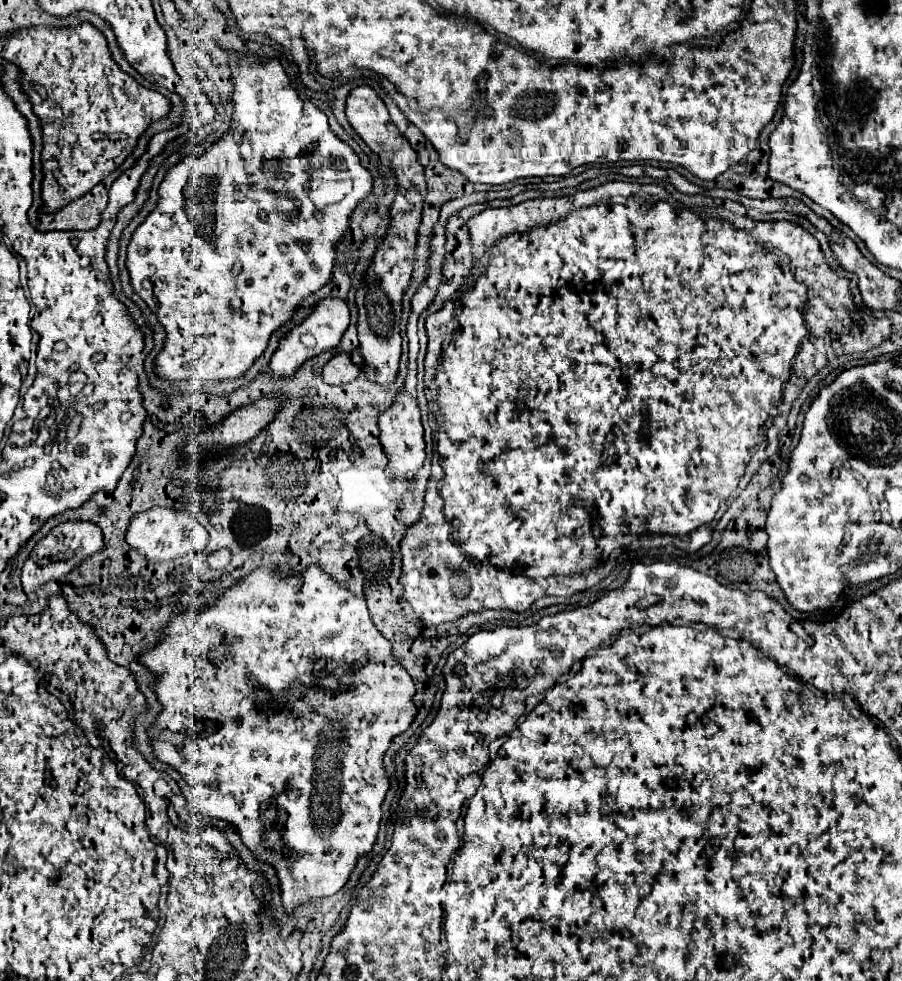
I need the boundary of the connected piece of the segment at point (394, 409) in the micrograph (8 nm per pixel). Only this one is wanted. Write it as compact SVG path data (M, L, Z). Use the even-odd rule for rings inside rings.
M409 358L409 372L405 376L405 388L399 396L395 396L395 404L391 404L391 408L387 408L387 412L379 414L379 430L381 430L381 444L383 450L389 458L389 472L397 474L397 476L407 476L407 474L415 474L425 460L425 442L423 442L423 426L421 426L421 414L417 408L417 368L415 368L415 360Z

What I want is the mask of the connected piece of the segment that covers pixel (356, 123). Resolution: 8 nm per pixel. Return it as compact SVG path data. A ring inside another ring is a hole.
M369 86L351 90L347 98L347 120L375 154L395 152L395 148L403 144L403 140L399 140L399 130L389 120L383 100Z

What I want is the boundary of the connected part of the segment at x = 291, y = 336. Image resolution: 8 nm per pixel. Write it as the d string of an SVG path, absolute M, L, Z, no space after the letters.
M323 298L319 302L315 302L315 306L311 308L311 314L295 328L291 328L281 340L279 346L269 362L269 370L273 374L277 374L279 378L289 378L295 374L295 370L301 368L301 364L317 354L321 354L323 350L331 350L337 348L343 332L349 326L349 308L347 302L341 298Z

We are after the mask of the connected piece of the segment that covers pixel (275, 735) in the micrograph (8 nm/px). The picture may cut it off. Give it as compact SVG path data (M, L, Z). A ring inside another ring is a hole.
M275 564L261 566L235 586L221 592L209 606L203 608L201 604L193 604L185 612L173 616L163 628L161 642L145 648L141 654L137 654L137 660L153 674L155 682L151 684L151 690L157 694L157 700L163 706L155 724L149 726L149 742L155 758L177 770L191 788L203 792L197 804L197 812L201 816L233 824L241 842L253 852L255 860L275 868L285 914L293 914L295 908L305 902L339 892L347 884L359 858L373 850L383 816L381 804L389 790L389 776L383 766L383 756L391 746L391 740L403 734L417 714L417 706L413 704L417 688L407 670L393 656L391 642L375 628L365 604L365 596L349 592L319 566L309 566L301 574L291 572L289 578L281 578Z

